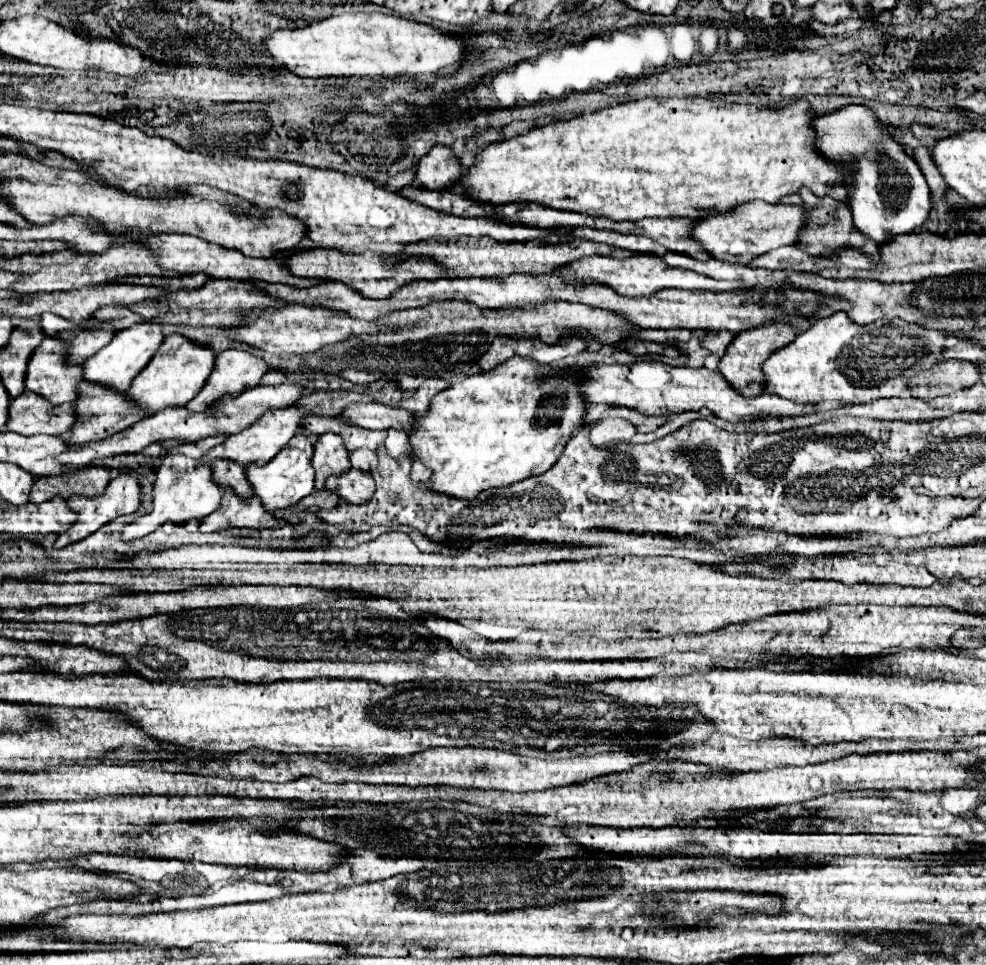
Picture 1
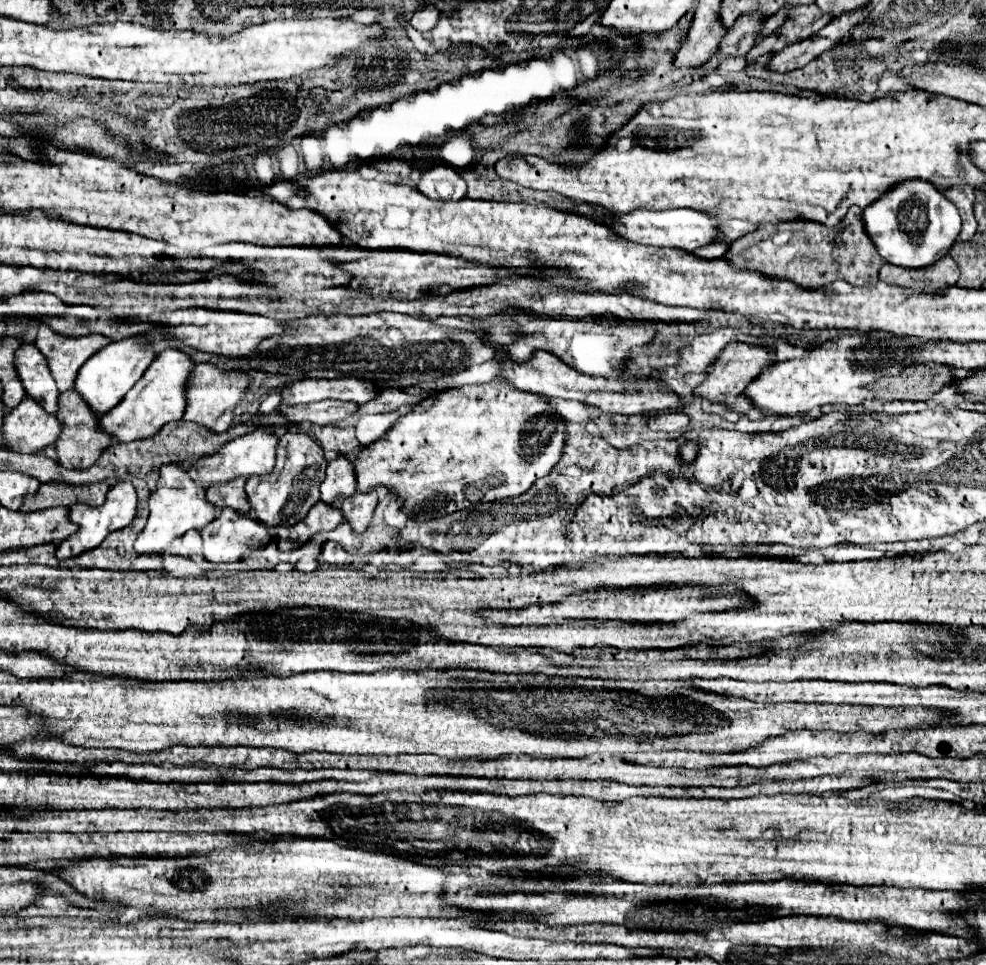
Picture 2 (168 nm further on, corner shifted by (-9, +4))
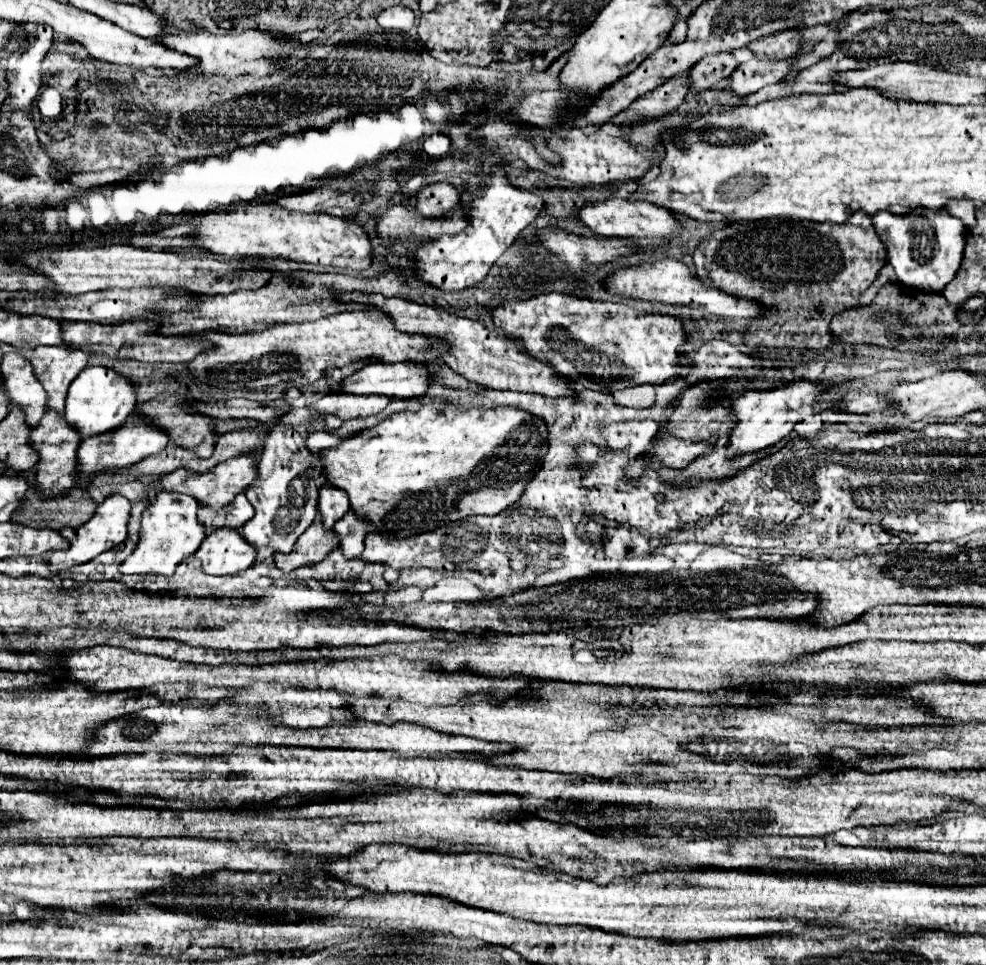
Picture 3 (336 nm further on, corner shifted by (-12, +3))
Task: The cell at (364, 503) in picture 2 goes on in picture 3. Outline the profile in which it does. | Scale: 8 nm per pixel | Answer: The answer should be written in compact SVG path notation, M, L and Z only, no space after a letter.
M347 512L347 514L335 524L333 530L335 530L335 532L339 534L339 538L341 538L339 546L341 546L343 556L349 558L349 560L351 560L351 558L359 558L361 552L363 552L363 540L365 540L365 536L367 536L367 532L369 532L369 524L363 522L363 520L359 520L353 512Z

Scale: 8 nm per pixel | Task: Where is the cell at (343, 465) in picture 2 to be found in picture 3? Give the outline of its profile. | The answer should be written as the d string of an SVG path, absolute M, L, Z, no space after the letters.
M325 484L319 492L319 514L321 514L321 522L327 530L333 528L333 524L337 520L341 520L341 516L345 516L349 510L349 500L347 494L341 492L339 488L333 488L329 484Z

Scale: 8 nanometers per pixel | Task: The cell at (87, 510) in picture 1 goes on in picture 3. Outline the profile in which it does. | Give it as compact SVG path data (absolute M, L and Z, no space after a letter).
M113 494L109 498L105 498L99 506L97 512L93 514L93 518L89 522L85 522L83 526L79 526L77 530L69 530L63 528L61 536L69 540L69 550L65 552L53 552L53 560L49 560L51 566L59 568L59 570L67 570L75 564L85 564L91 562L95 556L99 556L105 550L111 550L115 546L119 546L125 538L127 538L127 520L129 520L129 510L131 510L131 502L127 498L123 498L121 494Z

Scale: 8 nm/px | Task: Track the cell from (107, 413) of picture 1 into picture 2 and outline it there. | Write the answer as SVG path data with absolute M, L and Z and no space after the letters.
M64 391L60 395L60 409L58 409L58 419L64 423L64 431L60 433L56 441L56 451L58 451L58 463L66 469L86 469L94 465L106 445L110 445L110 435L106 431L98 431L98 415L86 407L86 401L76 391Z

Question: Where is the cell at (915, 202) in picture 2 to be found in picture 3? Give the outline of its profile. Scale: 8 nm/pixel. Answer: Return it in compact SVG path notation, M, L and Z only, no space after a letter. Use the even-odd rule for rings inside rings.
M917 210L915 214L897 216L891 212L877 212L873 216L877 234L887 246L887 260L895 268L897 280L909 288L927 294L941 294L953 280L963 258L965 226L947 210ZM923 214L925 216L919 216Z

